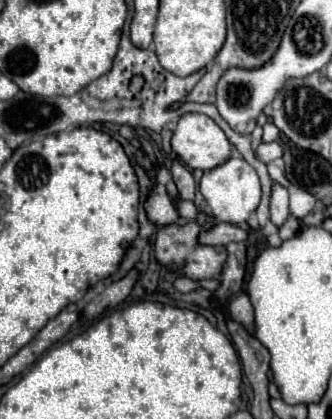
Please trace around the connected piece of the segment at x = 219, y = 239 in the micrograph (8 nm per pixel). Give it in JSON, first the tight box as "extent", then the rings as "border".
{"extent":[200,224,248,246],"border":[[[216,224],[212,230],[202,230],[200,232],[200,242],[210,244],[210,246],[226,246],[230,242],[246,242],[248,230],[234,226],[234,224]]]}

